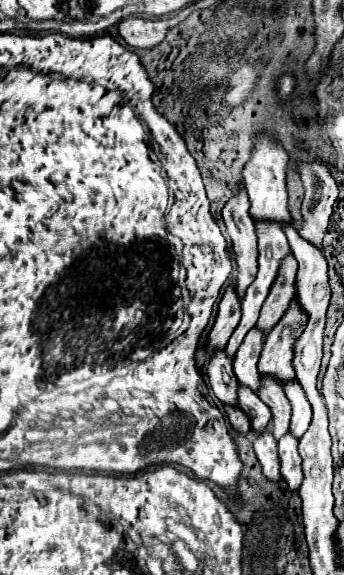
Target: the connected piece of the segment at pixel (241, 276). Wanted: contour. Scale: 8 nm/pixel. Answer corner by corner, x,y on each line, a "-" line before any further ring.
244,184
236,186
234,196
222,208
222,220
228,228
228,236
232,240
232,252
236,254
236,290
244,294
246,288
254,282
258,270
258,250
256,250
256,234
254,220
248,212
248,196

